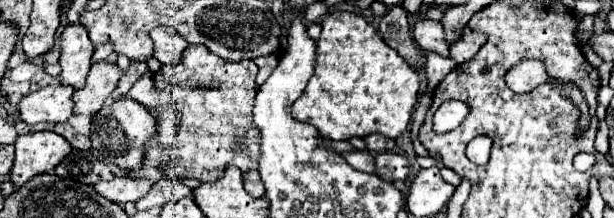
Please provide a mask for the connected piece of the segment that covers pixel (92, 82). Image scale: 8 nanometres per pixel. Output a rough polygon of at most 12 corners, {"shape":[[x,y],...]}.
{"shape":[[92,65],[86,87],[74,91],[74,115],[96,115],[122,73]]}

